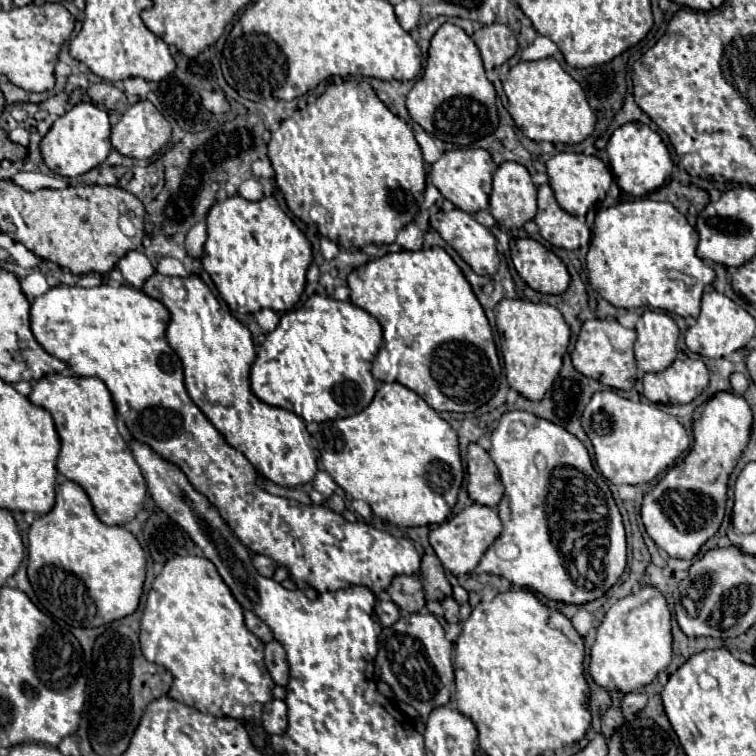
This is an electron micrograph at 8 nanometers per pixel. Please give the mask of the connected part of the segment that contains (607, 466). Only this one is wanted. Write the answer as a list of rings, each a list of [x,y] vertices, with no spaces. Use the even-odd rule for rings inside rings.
[[[609,388],[607,390],[597,391],[593,394],[591,402],[587,404],[581,424],[589,440],[593,442],[595,450],[595,460],[599,470],[607,480],[613,484],[647,484],[657,478],[665,468],[669,468],[679,456],[683,456],[691,446],[691,437],[681,422],[677,422],[675,416],[667,414],[661,410],[660,404],[649,401],[633,402],[627,398],[621,398],[616,390]]]

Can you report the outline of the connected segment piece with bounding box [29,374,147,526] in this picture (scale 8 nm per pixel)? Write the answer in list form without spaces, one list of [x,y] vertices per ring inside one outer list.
[[[47,374],[35,382],[29,400],[35,406],[45,408],[55,420],[61,438],[57,470],[87,492],[93,510],[103,524],[123,526],[131,522],[143,508],[147,484],[131,448],[119,434],[115,404],[105,382],[85,376]]]

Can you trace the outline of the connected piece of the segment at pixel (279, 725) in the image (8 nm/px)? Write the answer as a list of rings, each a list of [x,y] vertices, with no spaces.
[[[271,700],[263,706],[261,714],[261,726],[269,734],[279,734],[285,732],[287,722],[285,722],[285,702],[283,700]]]

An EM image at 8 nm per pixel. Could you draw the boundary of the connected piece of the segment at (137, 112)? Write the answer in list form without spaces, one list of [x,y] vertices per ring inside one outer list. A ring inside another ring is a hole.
[[[147,100],[131,104],[111,128],[113,148],[129,158],[147,160],[171,140],[171,124]]]

